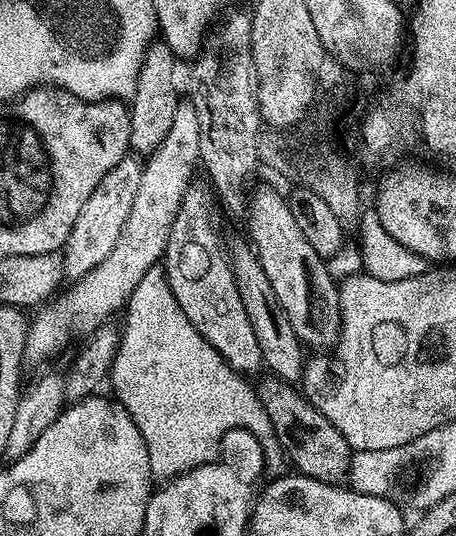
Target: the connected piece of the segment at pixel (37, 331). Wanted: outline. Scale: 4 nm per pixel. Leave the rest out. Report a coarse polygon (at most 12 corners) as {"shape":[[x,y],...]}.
{"shape":[[179,102],[145,161],[112,254],[29,321],[38,364],[125,309],[165,257],[199,167],[200,118]]}

